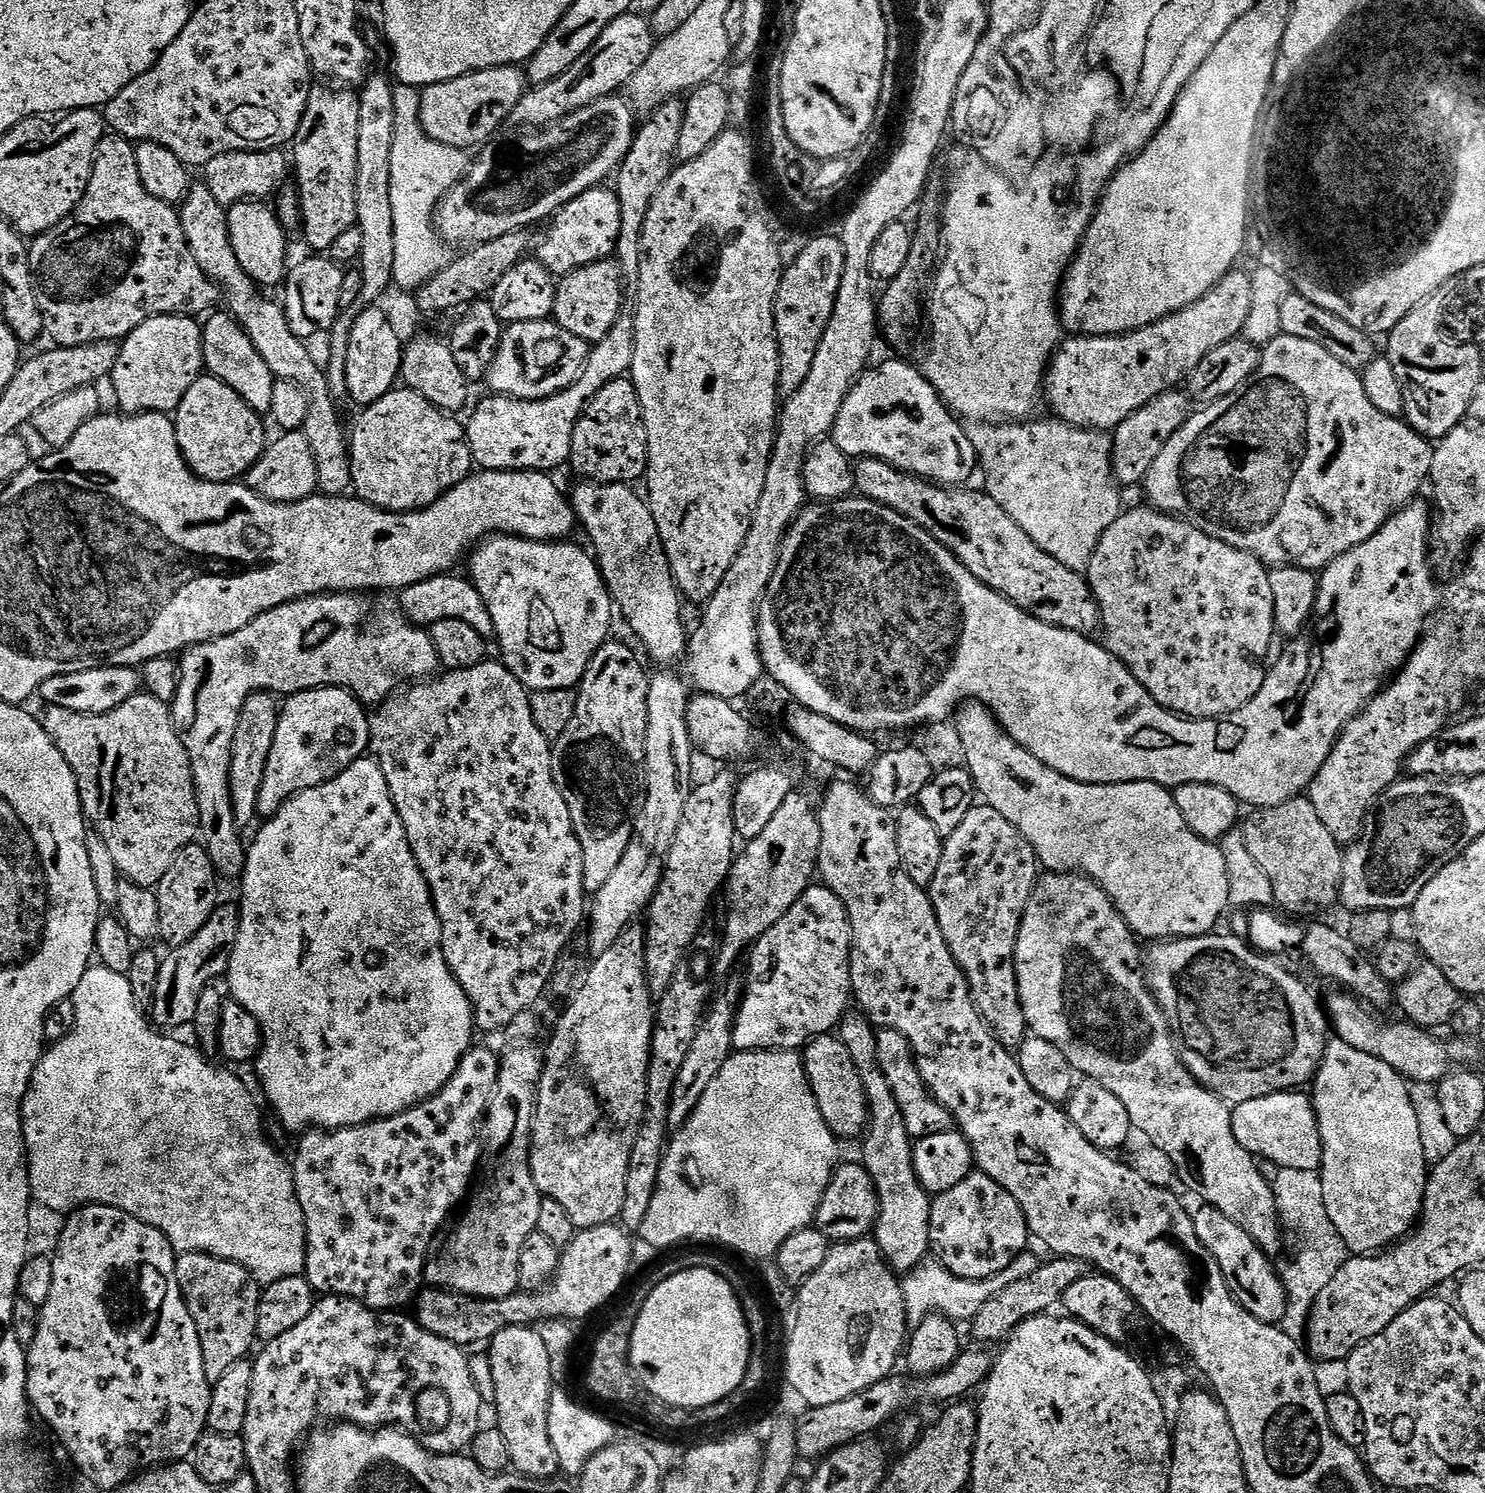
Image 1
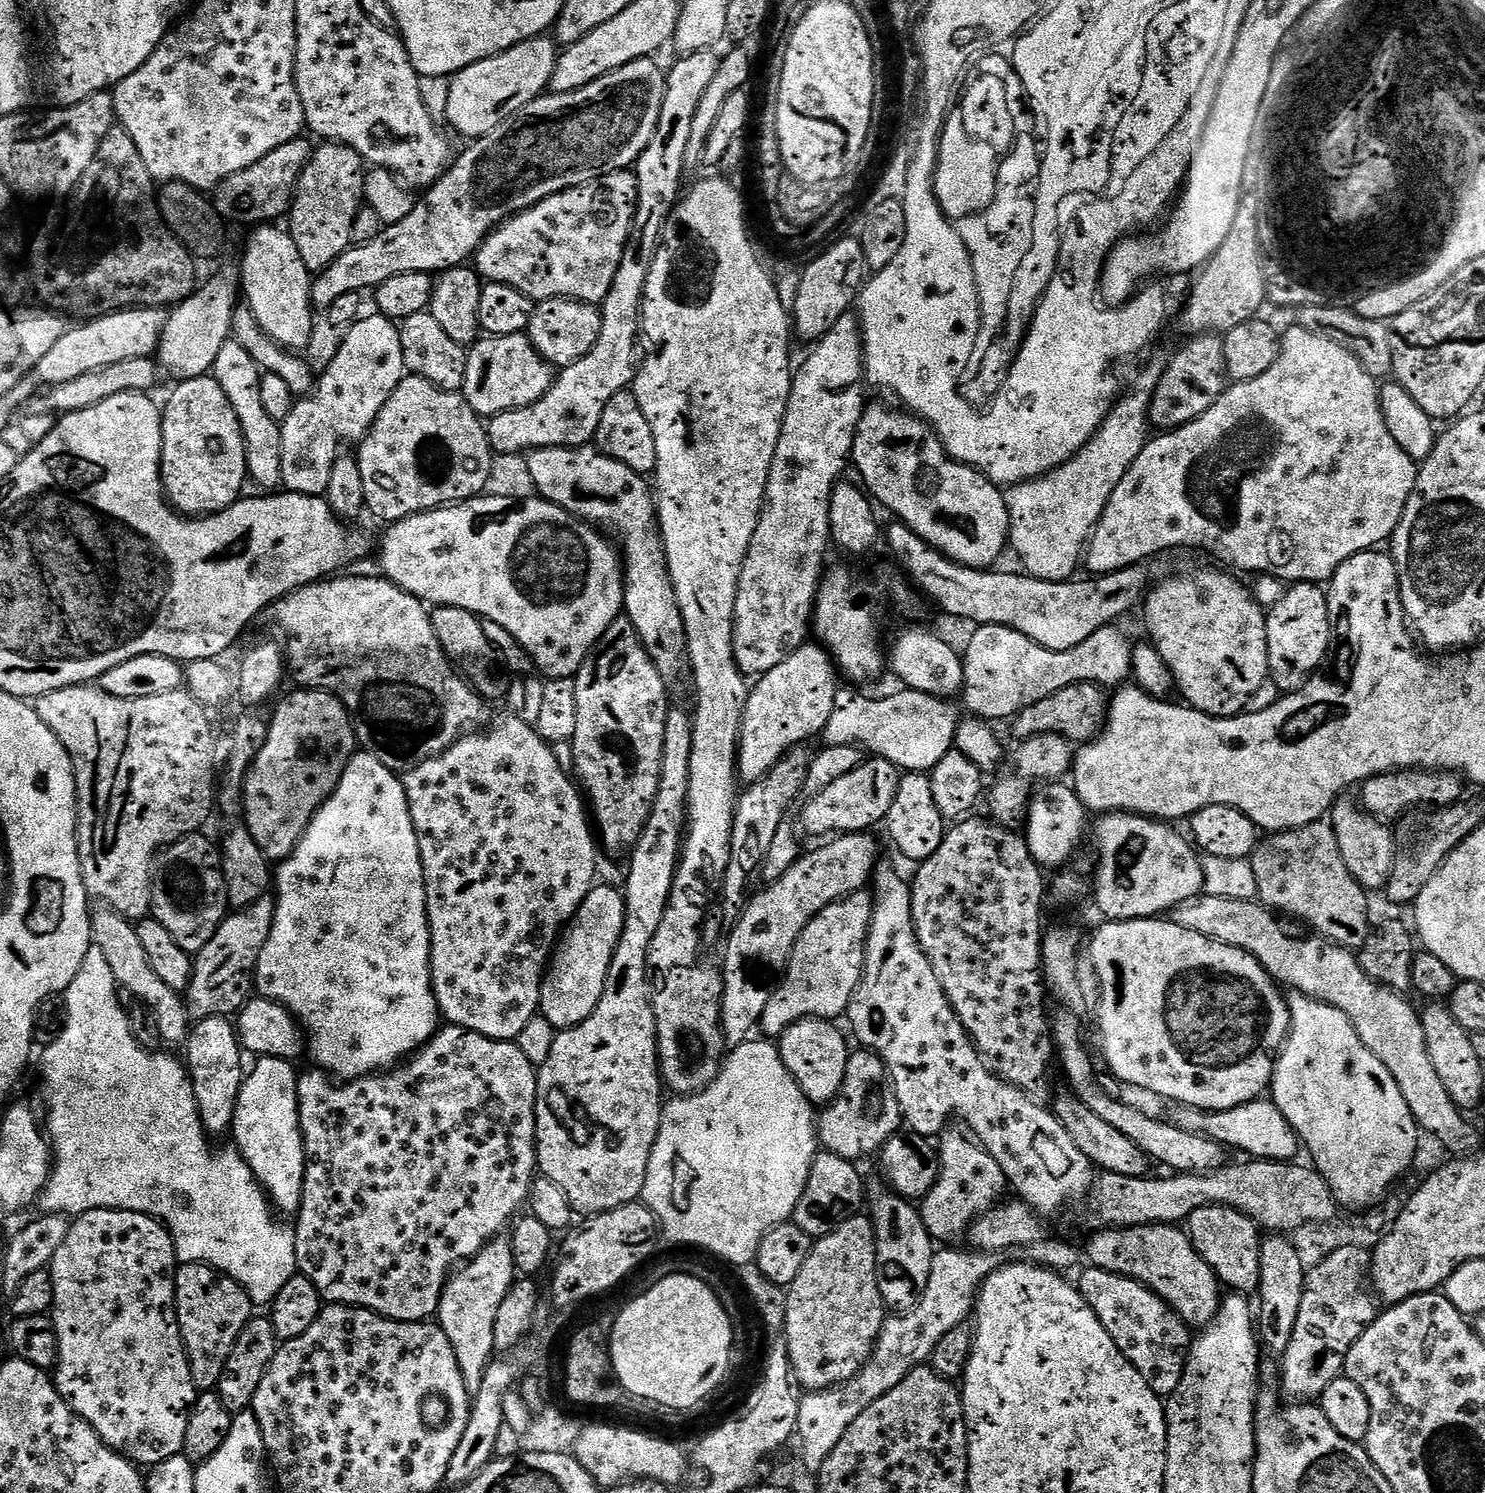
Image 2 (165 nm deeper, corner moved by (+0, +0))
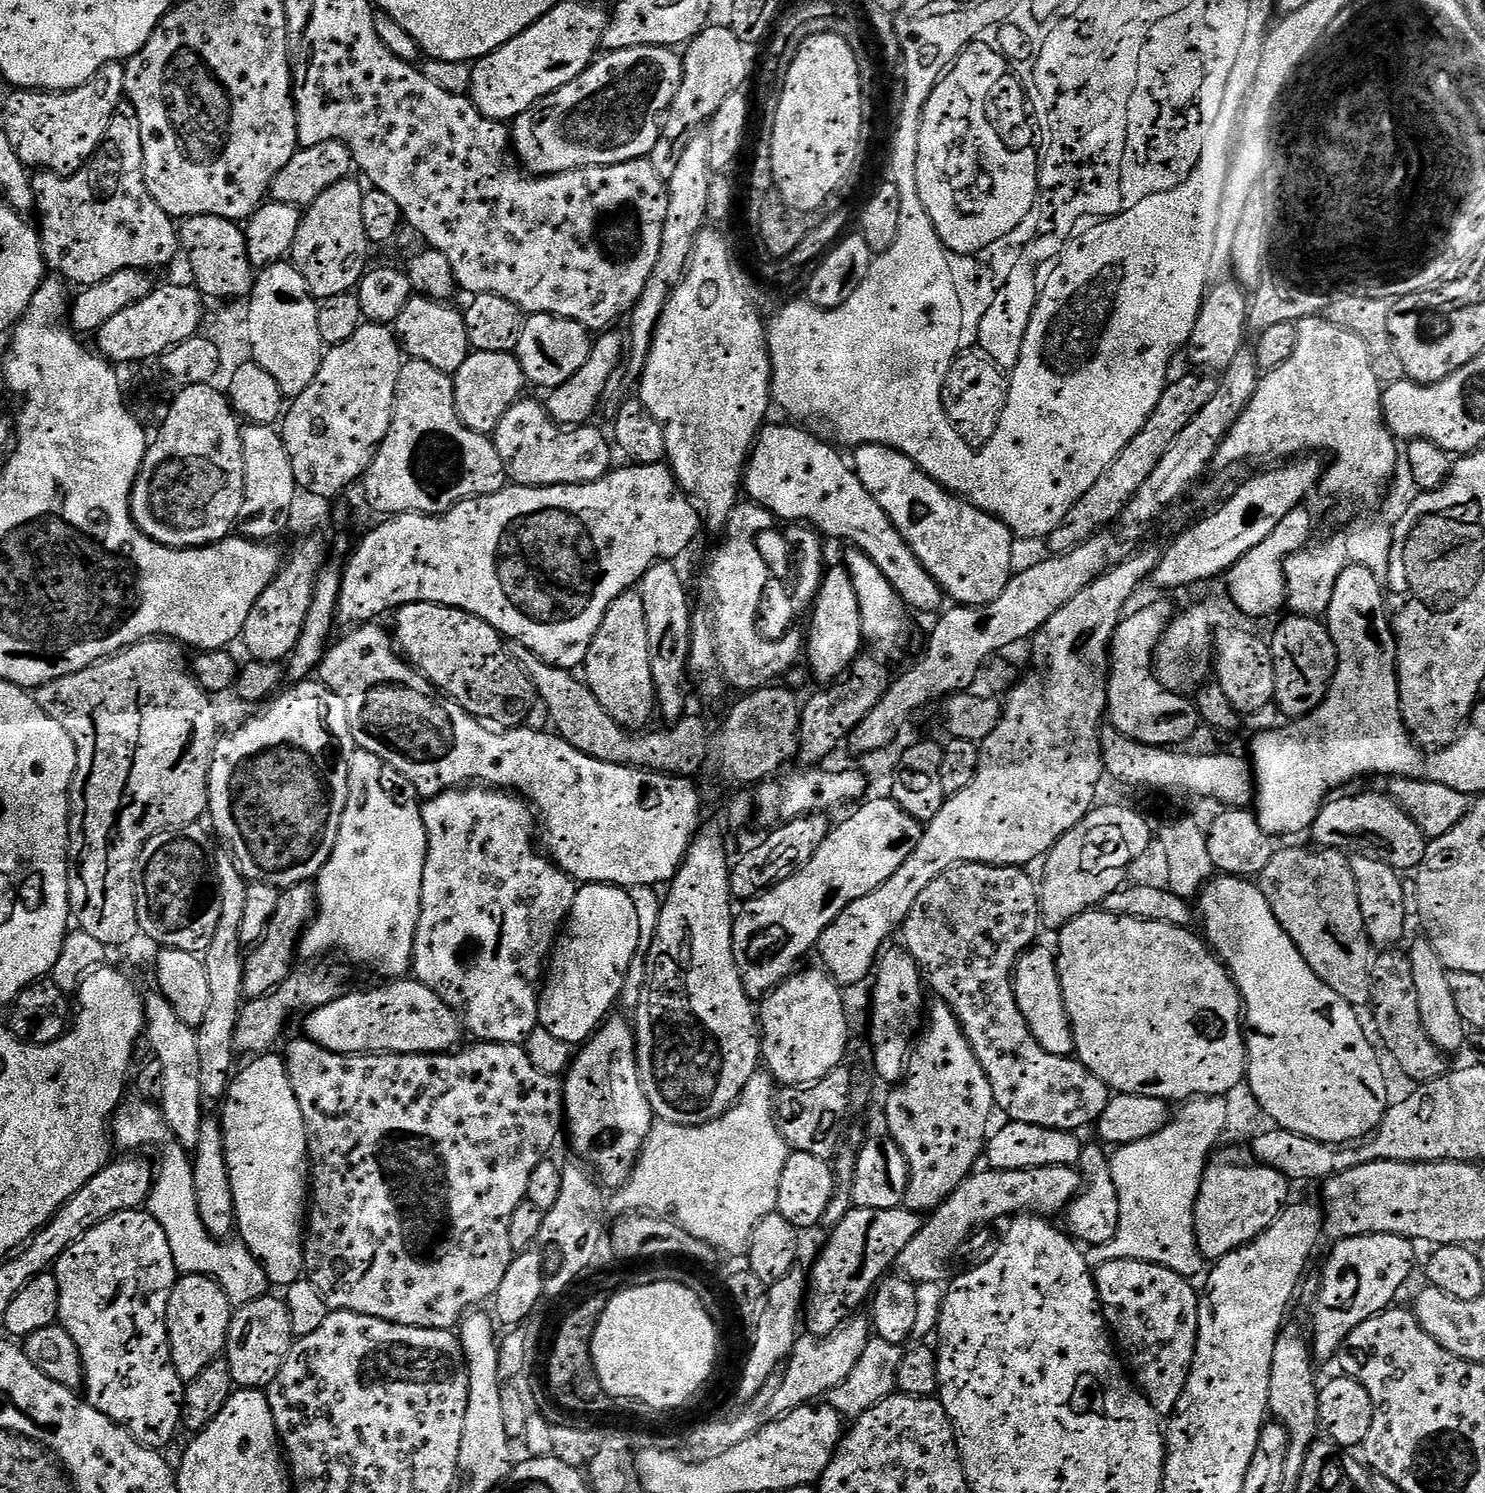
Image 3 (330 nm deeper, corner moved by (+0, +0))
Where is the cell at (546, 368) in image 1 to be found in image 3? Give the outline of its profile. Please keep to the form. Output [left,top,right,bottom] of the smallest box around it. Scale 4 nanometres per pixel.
[454,352,526,434]

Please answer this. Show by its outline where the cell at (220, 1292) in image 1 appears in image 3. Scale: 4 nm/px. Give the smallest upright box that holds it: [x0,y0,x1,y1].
[166,1274,234,1382]

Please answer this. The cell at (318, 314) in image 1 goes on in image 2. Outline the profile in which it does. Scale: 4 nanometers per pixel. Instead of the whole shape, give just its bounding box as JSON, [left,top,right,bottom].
[312,59,666,310]

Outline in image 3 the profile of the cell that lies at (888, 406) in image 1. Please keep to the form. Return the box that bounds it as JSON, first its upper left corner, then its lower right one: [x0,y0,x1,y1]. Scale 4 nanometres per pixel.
[850,444,1014,608]

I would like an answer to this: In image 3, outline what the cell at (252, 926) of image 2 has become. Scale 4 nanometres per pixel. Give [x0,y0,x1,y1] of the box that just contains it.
[243,883,316,1000]

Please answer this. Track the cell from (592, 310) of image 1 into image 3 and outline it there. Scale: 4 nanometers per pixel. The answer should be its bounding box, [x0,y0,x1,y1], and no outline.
[514,312,593,390]

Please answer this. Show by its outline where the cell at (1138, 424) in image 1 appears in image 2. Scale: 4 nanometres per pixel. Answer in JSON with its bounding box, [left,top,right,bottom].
[1148,334,1224,430]

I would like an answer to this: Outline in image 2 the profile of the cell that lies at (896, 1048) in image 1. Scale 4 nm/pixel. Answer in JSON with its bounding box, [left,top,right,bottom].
[818,1050,901,1162]

